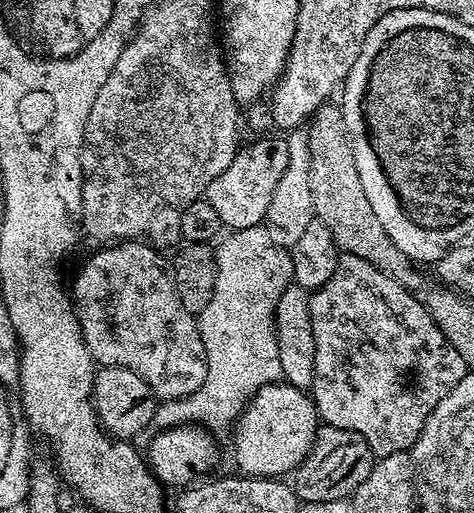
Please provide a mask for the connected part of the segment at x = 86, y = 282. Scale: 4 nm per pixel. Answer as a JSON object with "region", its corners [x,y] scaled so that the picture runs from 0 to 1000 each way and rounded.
{"region":[[[287,464],[259,472],[236,472],[213,483],[219,485],[213,491],[198,493],[171,519],[160,548],[148,554],[148,575],[173,643],[173,659],[181,667],[181,682],[190,682],[194,700],[203,704],[205,712],[257,713],[266,721],[283,721],[283,729],[291,729],[291,737],[308,737],[308,745],[316,752],[316,760],[329,770],[331,782],[382,780],[401,768],[409,768],[422,758],[426,745],[435,745],[435,674],[426,674],[426,651],[422,649],[416,618],[401,604],[392,604],[392,596],[384,596],[384,589],[376,581],[376,565],[367,558],[357,509],[340,493],[331,491],[319,476],[297,472]]]}

